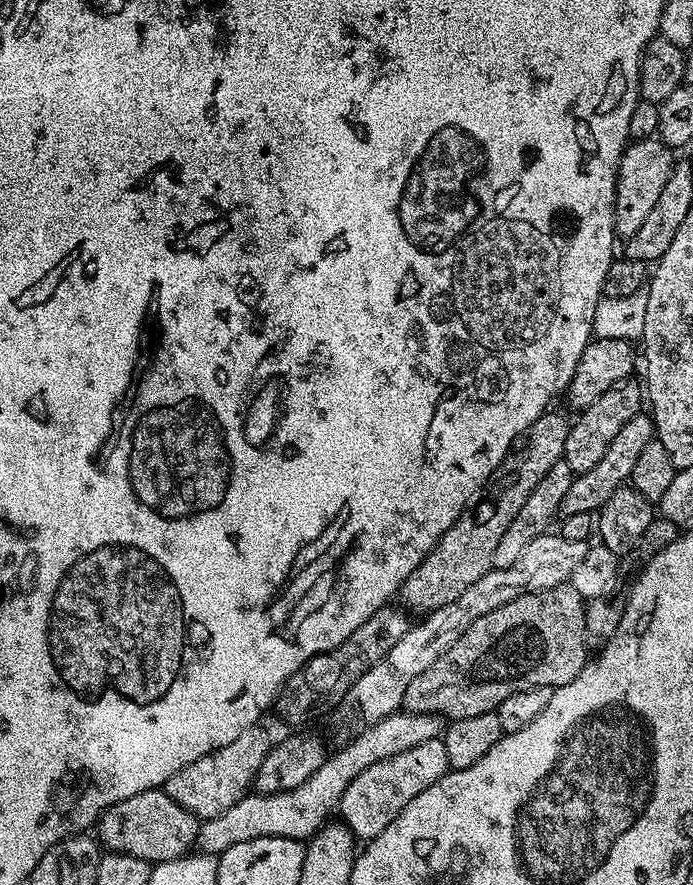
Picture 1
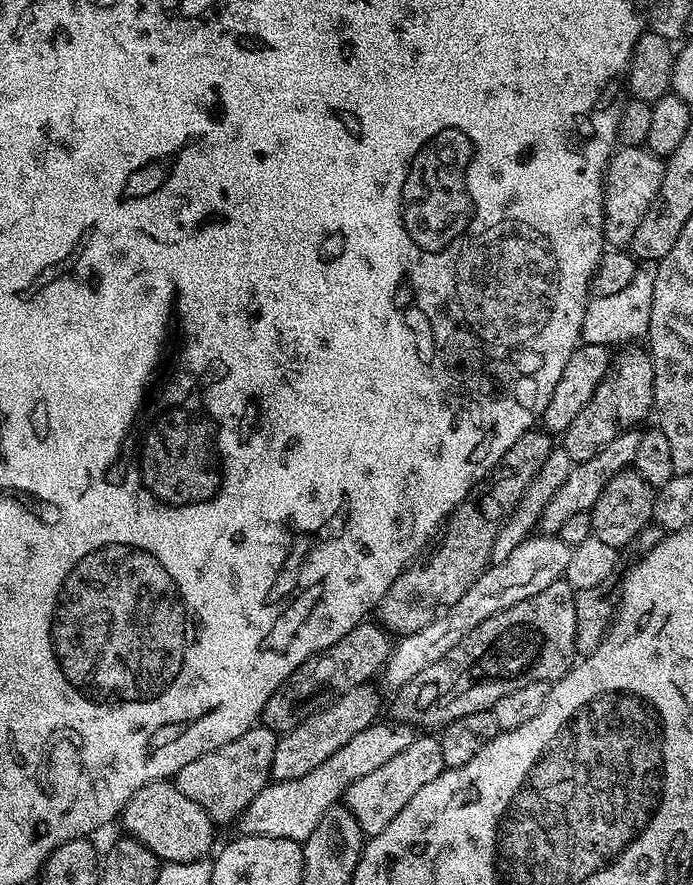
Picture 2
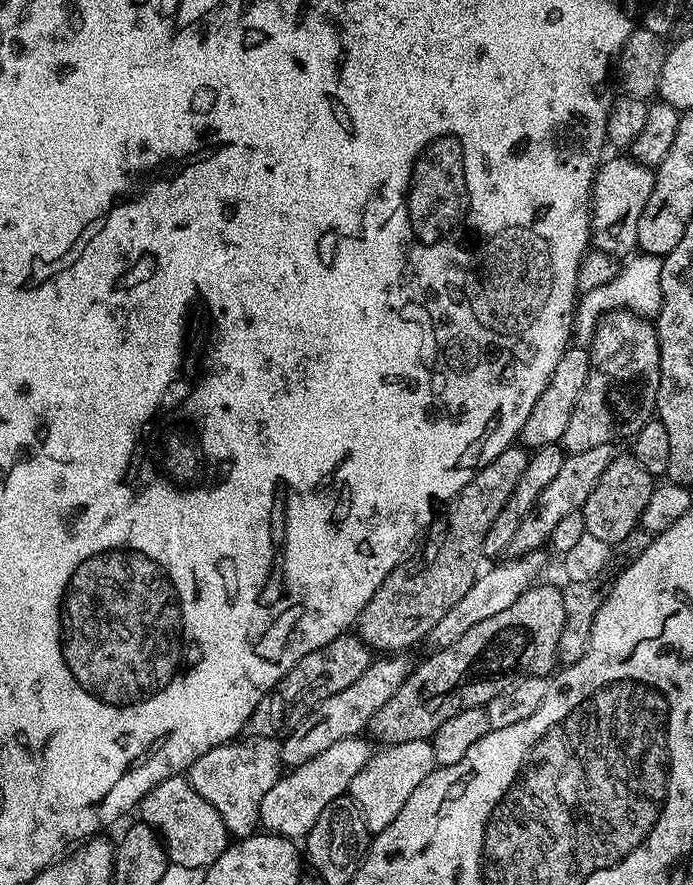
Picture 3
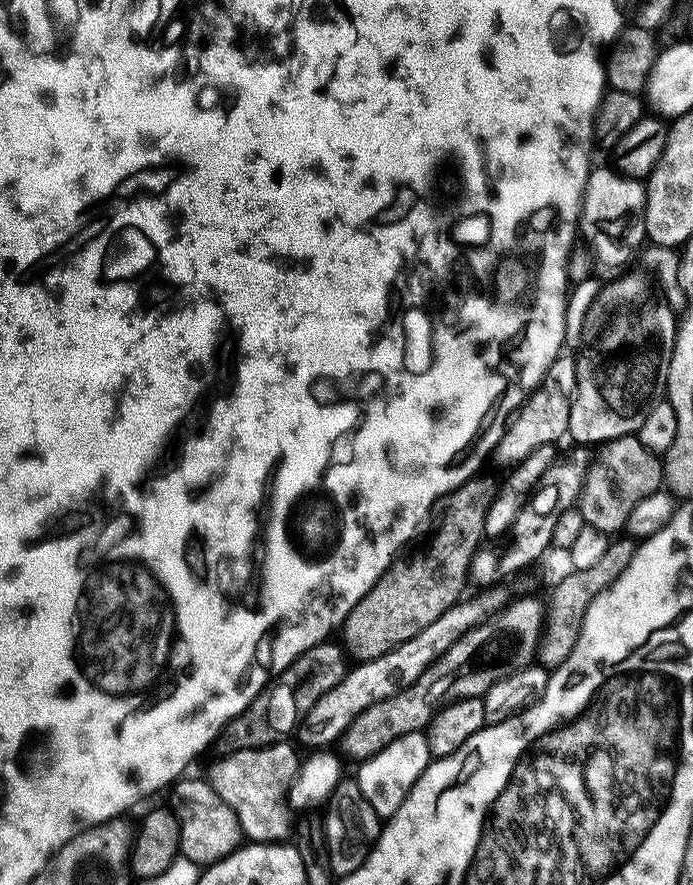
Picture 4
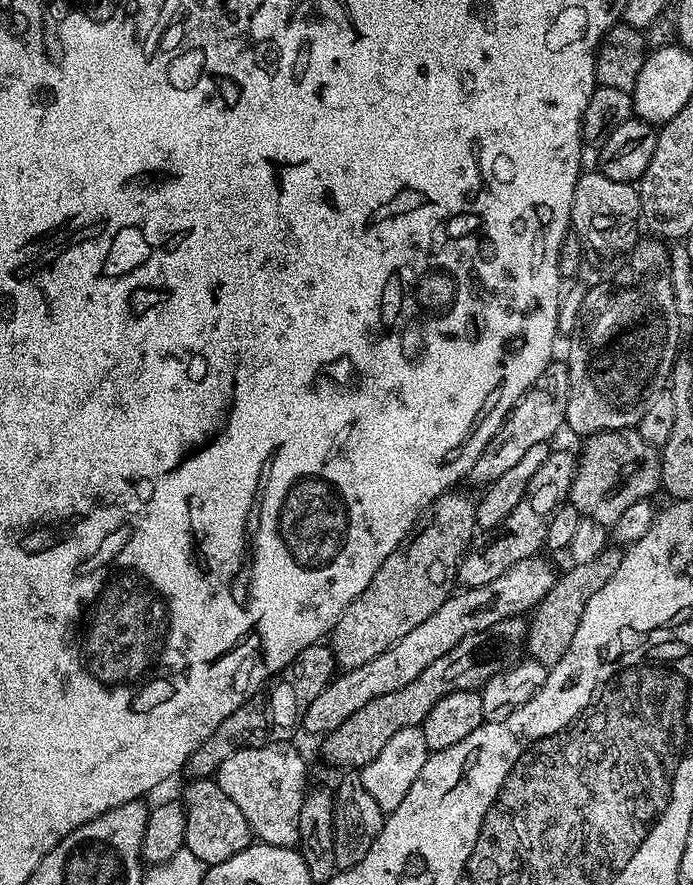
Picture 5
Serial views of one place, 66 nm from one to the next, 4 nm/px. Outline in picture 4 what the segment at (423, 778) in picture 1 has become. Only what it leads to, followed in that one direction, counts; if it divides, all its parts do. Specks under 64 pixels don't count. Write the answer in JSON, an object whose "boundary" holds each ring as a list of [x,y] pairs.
{"boundary":[[[411,732],[402,738],[394,738],[378,754],[369,756],[366,760],[359,761],[354,783],[360,787],[360,793],[365,805],[373,808],[381,818],[392,816],[402,806],[402,802],[410,794],[414,782],[428,769],[434,757],[428,737],[424,732]]]}

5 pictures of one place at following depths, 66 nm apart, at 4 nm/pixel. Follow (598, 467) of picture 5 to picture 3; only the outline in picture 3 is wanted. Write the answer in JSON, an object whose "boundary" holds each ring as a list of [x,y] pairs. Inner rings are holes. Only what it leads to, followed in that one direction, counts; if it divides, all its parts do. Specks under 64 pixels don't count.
{"boundary":[[[617,455],[616,460],[602,474],[602,478],[598,478],[598,486],[594,486],[590,498],[586,498],[582,509],[586,532],[594,534],[594,538],[602,538],[602,542],[613,546],[618,545],[640,524],[640,519],[636,517],[636,514],[643,512],[642,506],[647,506],[650,502],[653,487],[654,477],[636,461],[635,456]],[[628,516],[630,516],[630,520],[628,520],[628,524],[624,524],[626,522],[624,518],[628,518]],[[620,518],[622,518],[622,522],[620,522]],[[614,528],[624,530],[624,532],[620,532],[622,537],[614,536]]]}

